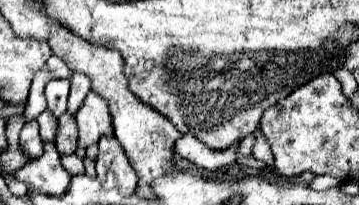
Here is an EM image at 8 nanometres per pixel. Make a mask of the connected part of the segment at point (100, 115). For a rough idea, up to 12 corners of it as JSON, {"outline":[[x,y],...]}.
{"outline":[[89,91],[75,113],[79,147],[113,137],[105,99]]}

